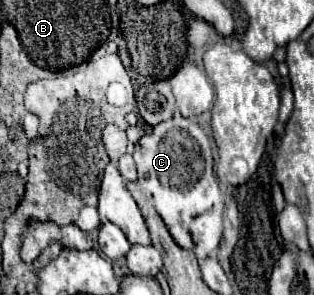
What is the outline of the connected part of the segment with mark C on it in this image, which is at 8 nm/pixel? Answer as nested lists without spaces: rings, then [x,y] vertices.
[[[180,115],[158,123],[152,133],[138,139],[134,161],[138,167],[138,185],[154,203],[172,239],[180,247],[194,251],[198,259],[212,255],[222,237],[224,193],[214,177],[210,141],[200,125]]]

